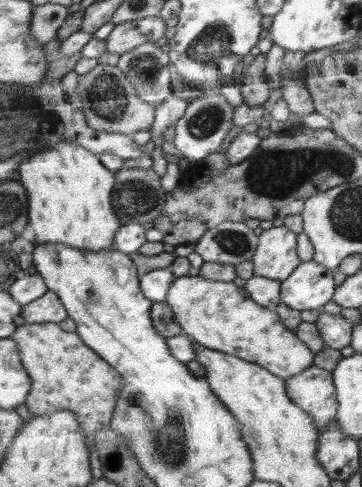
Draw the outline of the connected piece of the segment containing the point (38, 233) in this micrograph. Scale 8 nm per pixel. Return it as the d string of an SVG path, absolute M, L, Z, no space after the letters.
M63 142L58 149L50 149L40 153L40 157L32 157L26 161L19 170L21 180L29 190L31 198L31 230L34 231L37 243L50 245L60 243L68 247L76 247L80 251L104 251L116 249L116 237L121 231L122 219L114 209L113 196L117 182L116 173L106 165L93 152L73 142Z

